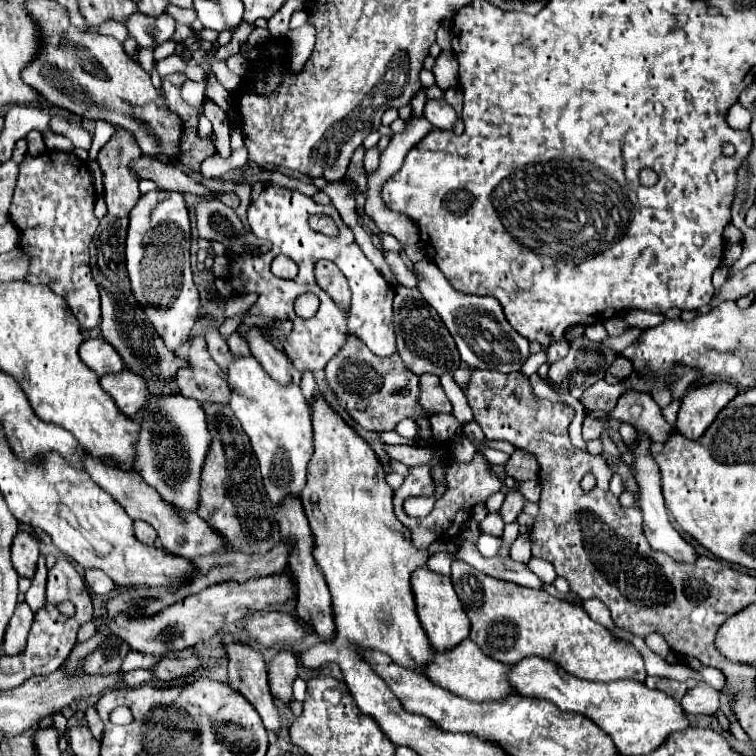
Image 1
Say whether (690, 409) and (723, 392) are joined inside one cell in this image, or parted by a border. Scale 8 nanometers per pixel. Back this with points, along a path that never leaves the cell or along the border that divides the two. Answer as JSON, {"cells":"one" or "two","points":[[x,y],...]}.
{"cells":"one","points":[[714,390]]}

